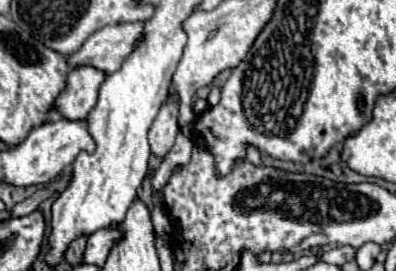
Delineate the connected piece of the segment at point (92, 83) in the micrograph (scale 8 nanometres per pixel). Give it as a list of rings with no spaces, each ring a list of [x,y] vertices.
[[[92,66],[74,68],[66,78],[66,88],[54,100],[54,108],[66,120],[84,120],[98,100],[104,72],[96,72]]]

